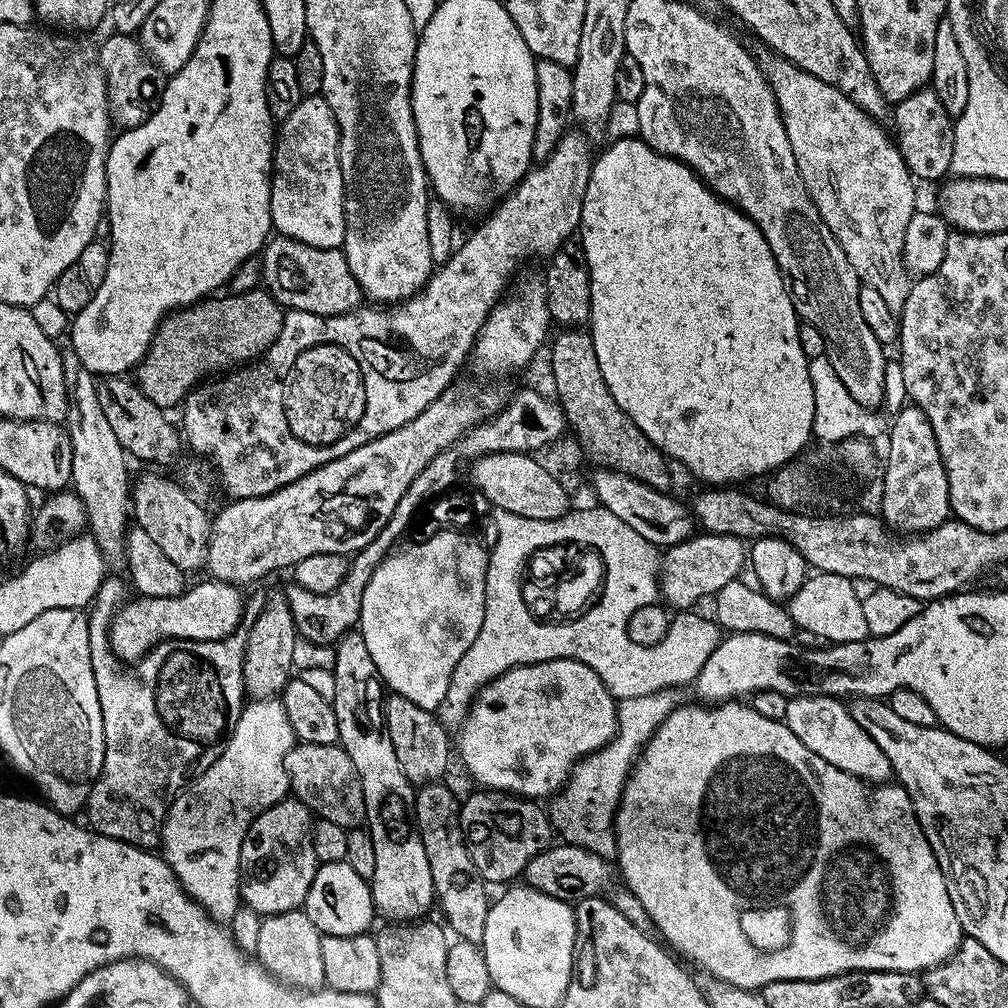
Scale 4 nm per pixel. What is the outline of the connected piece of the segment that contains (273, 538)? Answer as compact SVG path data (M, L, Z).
M459 386L447 388L406 426L390 430L270 494L228 502L210 520L207 575L245 586L279 568L295 569L302 558L314 554L347 557L360 552L390 522L406 486L422 474L426 465L476 424L492 419L505 403L505 393L496 388L481 392Z

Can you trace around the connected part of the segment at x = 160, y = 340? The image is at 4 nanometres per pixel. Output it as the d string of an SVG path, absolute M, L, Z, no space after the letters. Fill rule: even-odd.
M259 286L248 293L216 294L165 315L156 327L147 354L134 369L135 383L151 402L171 410L183 402L192 387L195 389L213 374L259 361L269 349L275 349L285 313L272 293Z

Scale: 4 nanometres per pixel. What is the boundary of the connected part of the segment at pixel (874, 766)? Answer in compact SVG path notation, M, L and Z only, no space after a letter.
M830 696L791 697L786 706L784 723L796 735L798 742L802 742L802 746L814 750L814 754L818 754L818 758L830 762L830 766L838 766L838 770L846 770L846 774L858 776L865 782L884 782L892 776L890 758L886 758L886 754L882 754L882 750L878 750L878 742L874 742L874 738L870 738L870 734L866 734L866 730L862 730L862 726L858 726L858 722L854 722L854 718L848 712L847 703L843 699Z

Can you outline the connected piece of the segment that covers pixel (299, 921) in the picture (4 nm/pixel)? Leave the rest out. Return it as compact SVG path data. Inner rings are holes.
M303 910L265 916L261 919L255 955L277 980L297 990L316 990L324 984L321 935Z

